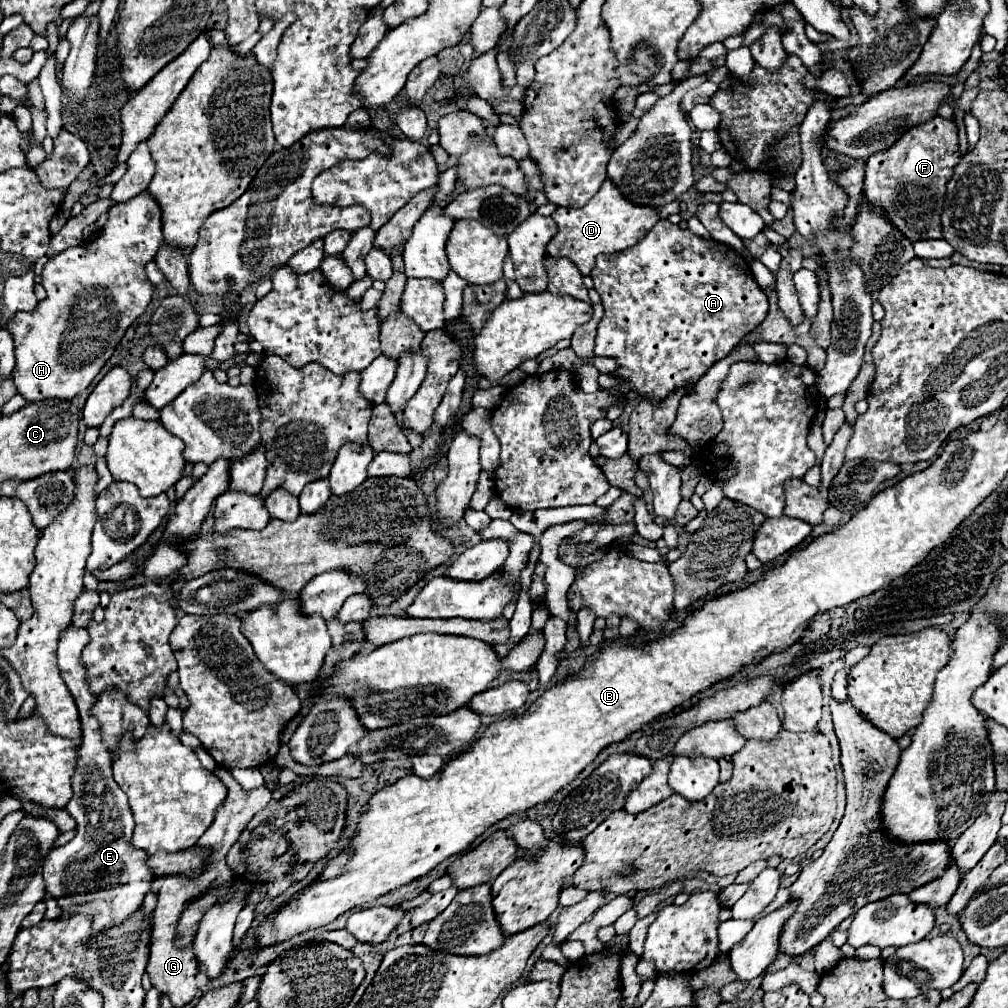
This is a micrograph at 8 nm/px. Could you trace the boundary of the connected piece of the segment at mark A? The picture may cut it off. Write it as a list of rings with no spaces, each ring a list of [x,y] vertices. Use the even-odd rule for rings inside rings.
[[[659,220],[635,246],[625,248],[615,254],[597,256],[595,266],[591,270],[591,278],[595,282],[595,290],[601,294],[601,302],[605,308],[605,316],[597,326],[595,354],[597,356],[615,356],[619,362],[619,370],[615,376],[627,378],[631,382],[631,388],[643,396],[667,396],[669,392],[673,392],[673,388],[679,388],[681,384],[685,384],[685,380],[699,380],[709,370],[709,364],[725,358],[745,334],[749,334],[753,328],[757,328],[765,320],[767,310],[769,310],[767,296],[765,296],[765,292],[761,292],[761,288],[757,288],[757,282],[753,280],[753,274],[749,272],[749,264],[745,262],[745,258],[741,258],[735,250],[727,250],[725,246],[721,246],[713,240],[705,240],[705,238],[691,234],[689,230],[681,230],[677,224],[671,224],[669,220]],[[675,244],[681,246],[679,252],[675,252]]]

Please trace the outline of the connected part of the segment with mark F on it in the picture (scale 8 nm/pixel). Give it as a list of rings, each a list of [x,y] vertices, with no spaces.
[[[935,116],[933,120],[911,128],[897,140],[897,144],[885,152],[869,156],[865,164],[865,198],[873,204],[881,204],[887,216],[909,236],[909,240],[941,238],[941,204],[945,198],[945,184],[959,162],[957,126],[953,120]]]

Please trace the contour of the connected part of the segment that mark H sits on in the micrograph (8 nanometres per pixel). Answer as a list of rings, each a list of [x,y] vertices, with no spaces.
[[[141,192],[127,202],[115,204],[107,212],[107,222],[95,240],[83,240],[79,246],[67,248],[49,258],[41,272],[41,284],[47,290],[47,298],[41,300],[33,312],[15,312],[7,320],[7,332],[13,336],[17,358],[11,380],[27,402],[47,398],[71,400],[91,384],[91,380],[111,358],[125,330],[145,312],[147,304],[151,302],[153,286],[147,280],[145,264],[153,260],[161,242],[161,210],[157,202],[147,196],[147,192]]]

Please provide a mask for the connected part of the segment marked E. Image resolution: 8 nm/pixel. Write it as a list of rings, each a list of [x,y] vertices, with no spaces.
[[[69,624],[65,632],[59,636],[57,648],[57,664],[61,670],[61,678],[65,680],[69,692],[75,698],[81,716],[83,742],[77,760],[77,770],[73,776],[73,798],[67,804],[67,812],[77,822],[77,834],[65,846],[57,846],[45,858],[43,876],[47,894],[61,898],[69,894],[89,894],[99,892],[99,910],[95,906],[85,908],[85,914],[93,914],[93,936],[121,926],[131,914],[135,914],[145,894],[153,884],[153,870],[149,868],[149,852],[137,850],[131,844],[133,834],[133,814],[127,802],[125,792],[117,786],[111,776],[111,756],[105,752],[101,744],[101,736],[97,736],[97,720],[89,716],[89,704],[93,704],[95,696],[89,696],[89,688],[85,688],[85,668],[81,668],[81,648],[89,642],[89,634],[85,628],[75,628]]]

